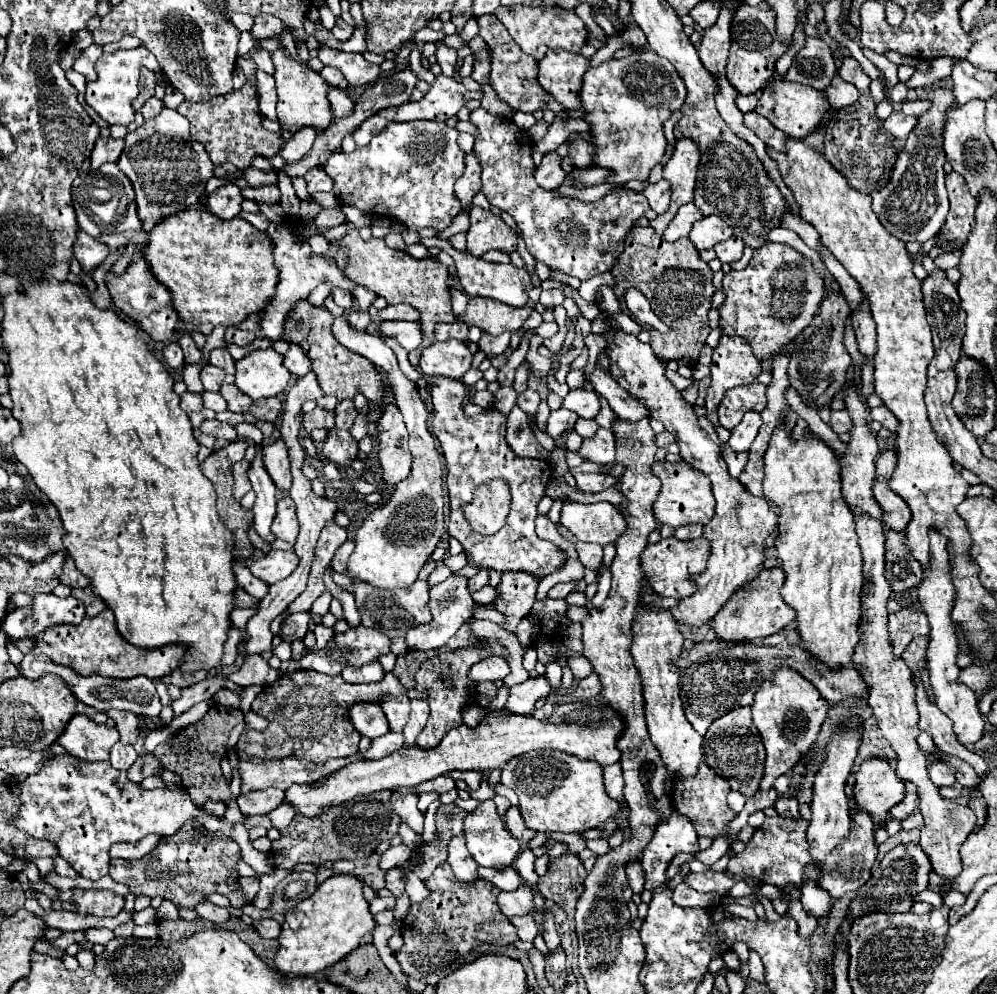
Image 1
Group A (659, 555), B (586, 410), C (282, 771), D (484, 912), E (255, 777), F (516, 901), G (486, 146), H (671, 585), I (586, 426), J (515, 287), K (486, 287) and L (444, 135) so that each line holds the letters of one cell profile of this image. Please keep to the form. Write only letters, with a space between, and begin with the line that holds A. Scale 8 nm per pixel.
A H
B
C E
D
F
G
I
J K
L

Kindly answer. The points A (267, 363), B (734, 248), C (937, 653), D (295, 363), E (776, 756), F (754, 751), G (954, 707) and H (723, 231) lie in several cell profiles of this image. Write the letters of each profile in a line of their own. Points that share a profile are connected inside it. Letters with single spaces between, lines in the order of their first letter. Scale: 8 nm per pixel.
A
B
C G
D
E
F
H

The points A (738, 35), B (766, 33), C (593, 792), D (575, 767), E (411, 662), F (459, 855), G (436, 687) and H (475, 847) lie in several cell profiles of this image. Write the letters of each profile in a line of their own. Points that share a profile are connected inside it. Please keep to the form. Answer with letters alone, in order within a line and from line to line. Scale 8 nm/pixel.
A B
C D
E
F
G
H

